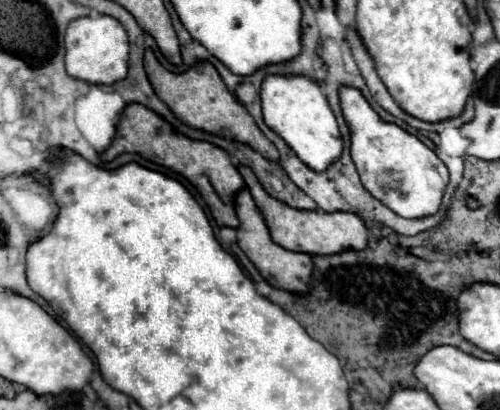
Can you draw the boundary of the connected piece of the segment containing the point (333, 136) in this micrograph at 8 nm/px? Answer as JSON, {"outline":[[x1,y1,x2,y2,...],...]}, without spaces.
{"outline":[[270,75,264,79,260,99,266,125,270,125,270,129,274,129,274,133,278,133,290,149,294,149,304,165,320,173,338,161,344,141,320,85,302,75]]}

